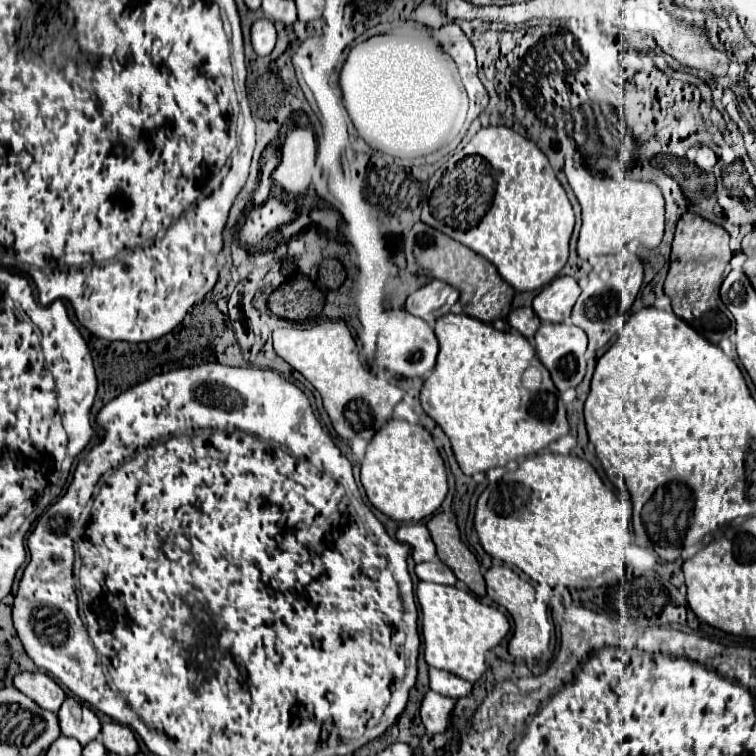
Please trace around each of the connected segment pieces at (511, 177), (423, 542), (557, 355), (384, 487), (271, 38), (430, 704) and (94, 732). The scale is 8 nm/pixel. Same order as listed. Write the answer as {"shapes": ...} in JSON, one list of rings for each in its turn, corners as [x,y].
{"shapes":[[[[502,125],[480,129],[462,153],[480,153],[480,157],[490,163],[490,175],[494,179],[492,205],[474,229],[456,229],[454,223],[452,229],[450,225],[440,223],[436,229],[494,263],[498,273],[516,291],[536,291],[548,285],[568,261],[574,211],[546,155],[536,147],[536,143]]],[[[410,523],[410,525],[402,525],[396,531],[398,541],[408,543],[412,547],[412,559],[416,563],[424,563],[424,561],[434,561],[438,557],[436,553],[436,545],[426,529],[424,523]]],[[[571,319],[560,323],[541,322],[540,320],[540,329],[534,337],[534,343],[536,343],[538,359],[550,371],[550,375],[560,391],[580,385],[580,381],[584,379],[584,373],[586,373],[584,351],[586,351],[586,343],[588,343],[586,333],[580,327],[574,327]]],[[[392,419],[368,443],[360,477],[370,503],[394,521],[422,521],[432,515],[448,493],[444,461],[422,425]]],[[[258,19],[252,25],[252,45],[258,55],[270,55],[276,45],[276,27],[270,19]]],[[[428,691],[422,707],[420,707],[420,717],[428,733],[444,733],[450,727],[450,717],[454,711],[456,701],[444,695],[438,695],[434,691]]],[[[68,697],[62,703],[58,711],[58,719],[60,719],[62,735],[74,737],[82,745],[88,745],[90,741],[94,741],[100,735],[100,721],[96,713],[74,697]]]]}

